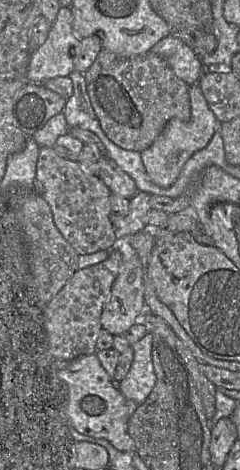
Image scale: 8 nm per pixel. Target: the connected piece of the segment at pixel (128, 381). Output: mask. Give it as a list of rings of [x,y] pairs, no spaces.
[[[147,333],[131,347],[134,359],[126,377],[119,382],[119,390],[127,400],[140,405],[145,402],[156,384],[151,354],[151,334]]]

